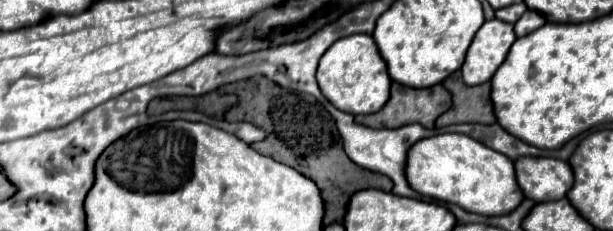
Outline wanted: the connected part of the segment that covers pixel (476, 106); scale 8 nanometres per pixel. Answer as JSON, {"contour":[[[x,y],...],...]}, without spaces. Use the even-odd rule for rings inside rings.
{"contour":[[[460,72],[448,76],[442,86],[452,94],[452,108],[444,112],[436,126],[448,126],[448,124],[464,124],[464,122],[476,122],[476,124],[494,124],[494,110],[490,100],[490,84],[482,86],[466,86],[460,78]]]}

